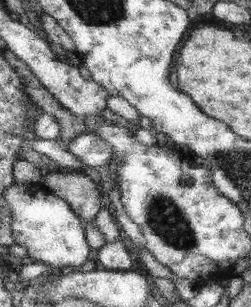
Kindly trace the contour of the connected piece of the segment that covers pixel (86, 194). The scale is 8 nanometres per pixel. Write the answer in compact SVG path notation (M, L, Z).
M56 170L43 175L42 184L63 198L84 222L93 222L104 208L102 194L90 176L77 170Z

